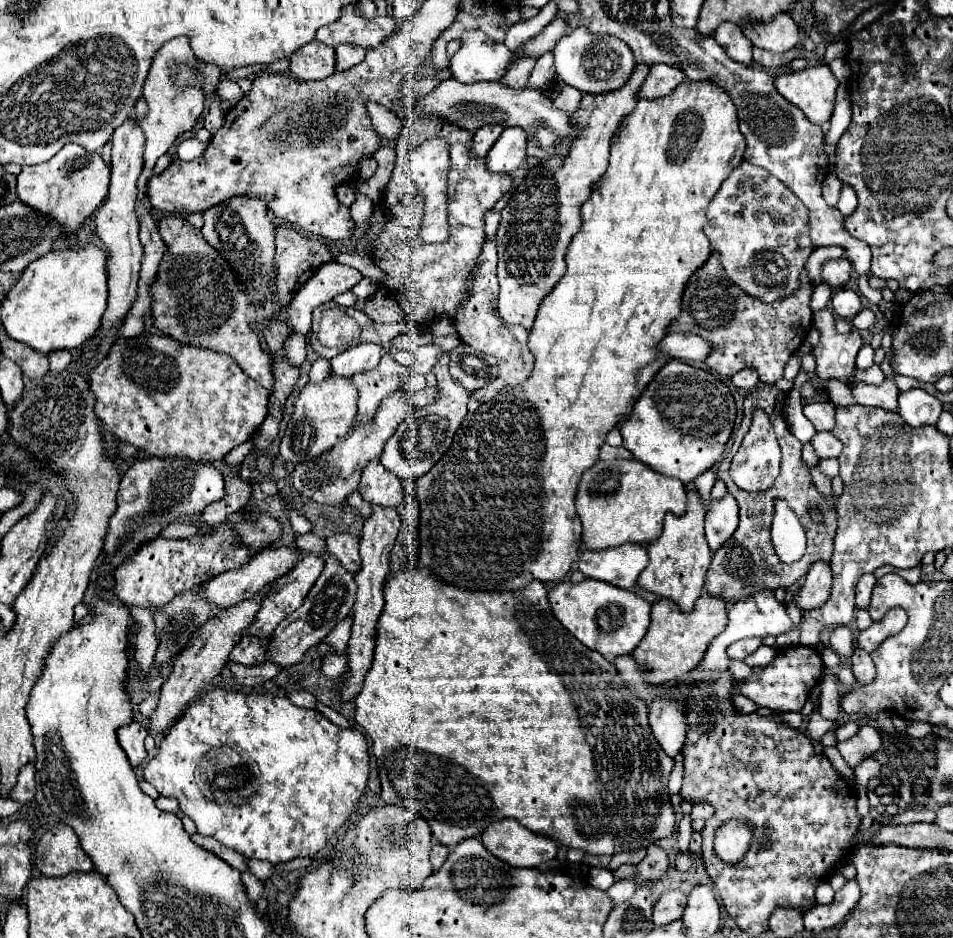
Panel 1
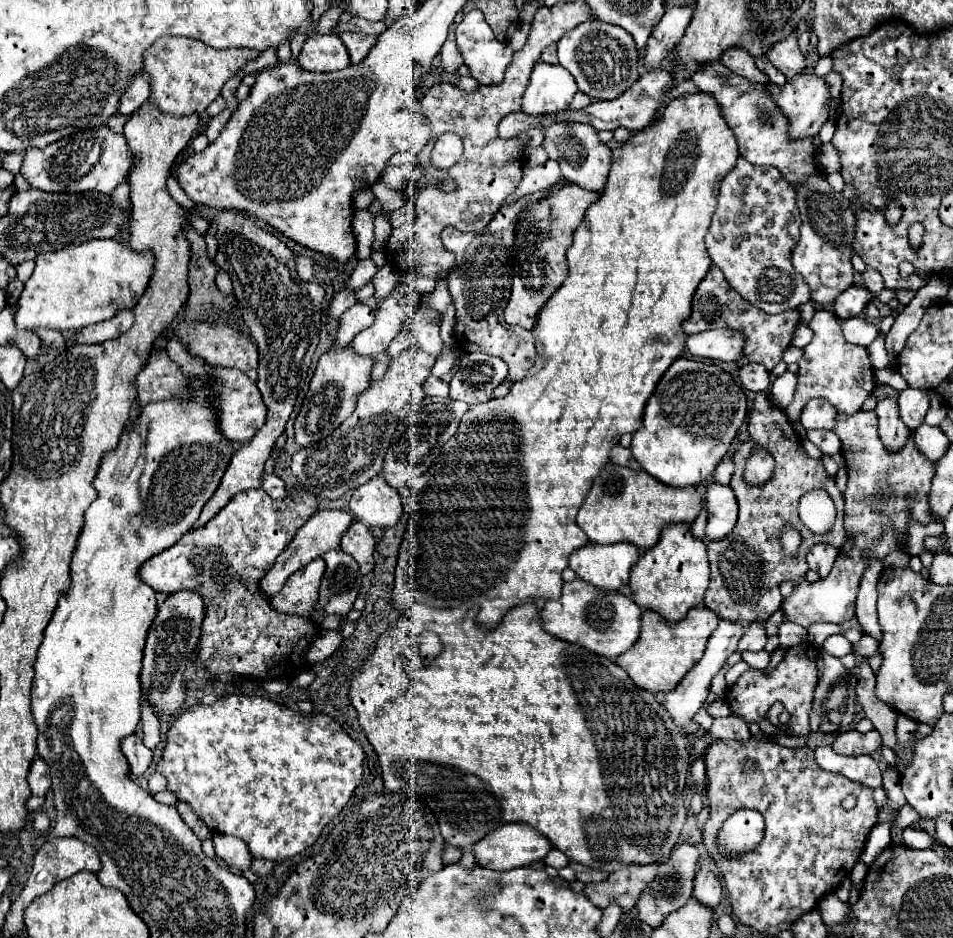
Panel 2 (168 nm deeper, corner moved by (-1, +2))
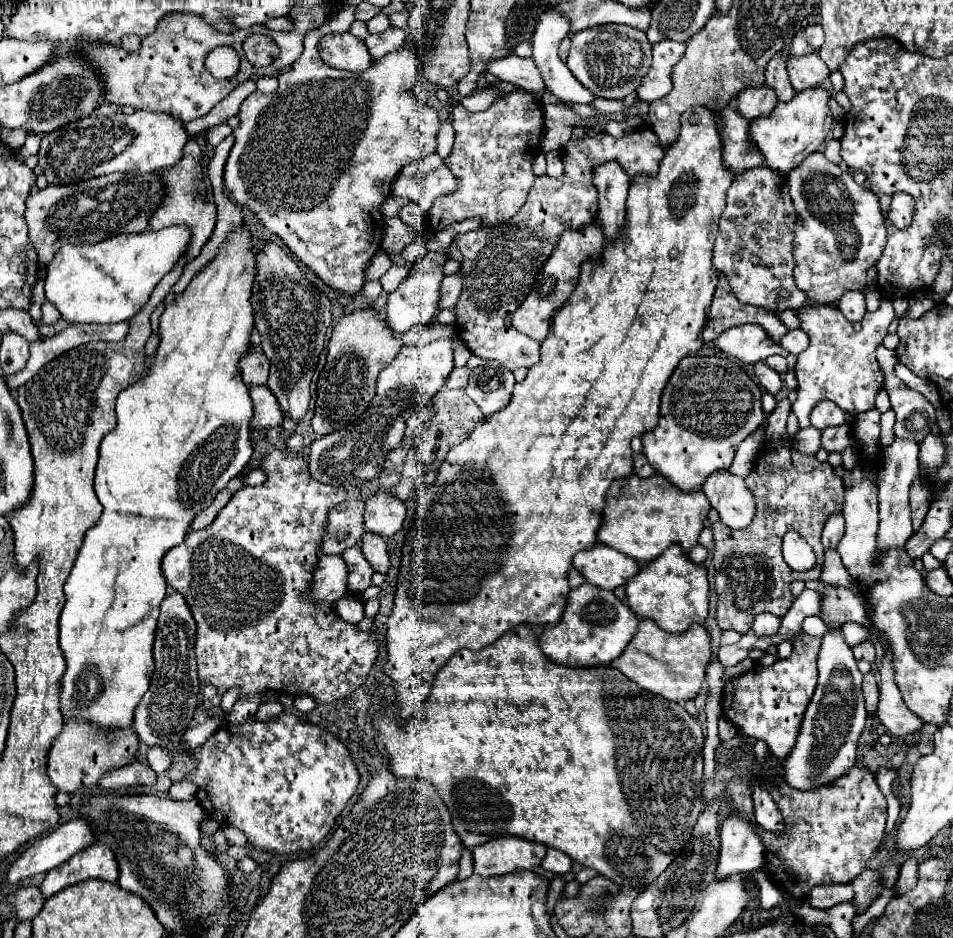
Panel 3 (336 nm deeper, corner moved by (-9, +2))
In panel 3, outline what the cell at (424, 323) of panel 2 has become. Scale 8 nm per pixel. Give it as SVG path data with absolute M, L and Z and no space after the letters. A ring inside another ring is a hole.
M457 275L445 277L439 291L441 291L441 297L439 297L437 311L441 311L443 307L453 307L459 299L459 293L461 293L461 279Z

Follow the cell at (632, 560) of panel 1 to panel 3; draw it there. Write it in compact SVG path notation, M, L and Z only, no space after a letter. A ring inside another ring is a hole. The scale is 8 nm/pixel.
M597 543L589 551L581 551L573 557L573 567L587 579L587 583L601 589L617 589L627 583L629 577L639 573L641 565L633 557L619 553L617 549Z

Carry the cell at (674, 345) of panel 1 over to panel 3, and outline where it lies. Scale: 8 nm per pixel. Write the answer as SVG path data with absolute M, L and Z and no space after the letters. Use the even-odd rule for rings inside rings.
M759 325L731 327L723 331L713 343L721 353L751 365L765 361L769 355L785 351L781 345L775 345Z

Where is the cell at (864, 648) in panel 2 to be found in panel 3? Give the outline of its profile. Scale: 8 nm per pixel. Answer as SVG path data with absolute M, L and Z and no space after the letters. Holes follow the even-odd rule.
M869 641L855 645L855 647L853 647L853 653L855 653L857 659L865 659L865 661L869 661L869 663L875 661L875 647L873 647L873 643L869 643Z

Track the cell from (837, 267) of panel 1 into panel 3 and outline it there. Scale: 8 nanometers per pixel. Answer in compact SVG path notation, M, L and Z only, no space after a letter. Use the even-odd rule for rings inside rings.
M811 153L799 167L795 167L789 173L787 179L799 221L795 227L795 249L793 249L793 257L797 263L795 267L797 287L805 291L813 303L835 305L845 291L865 287L867 269L875 265L875 261L881 257L883 245L887 243L879 199L875 197L873 191L865 189L863 185L857 185L851 173L843 173L839 165L827 161L823 153Z

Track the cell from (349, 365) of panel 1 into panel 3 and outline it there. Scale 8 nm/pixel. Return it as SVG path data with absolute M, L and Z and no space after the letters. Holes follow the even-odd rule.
M441 253L423 255L411 267L411 273L407 275L407 279L403 279L403 283L393 293L387 295L385 321L387 321L387 327L395 335L403 335L413 325L419 325L419 323L427 325L431 321L431 313L435 313L435 305L437 305L437 299L439 299L439 285L443 281L443 265L445 265L445 257Z

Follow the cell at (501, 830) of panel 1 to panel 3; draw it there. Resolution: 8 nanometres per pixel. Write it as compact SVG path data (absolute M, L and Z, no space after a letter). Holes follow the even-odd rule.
M503 835L473 849L475 873L483 877L505 875L511 871L537 867L547 853L547 847L537 841L527 841L515 835Z

